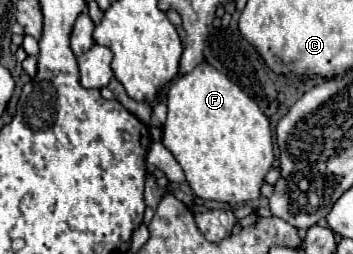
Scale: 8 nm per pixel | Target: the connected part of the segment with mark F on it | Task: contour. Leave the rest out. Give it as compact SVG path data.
M207 62L171 82L161 144L181 164L195 196L225 204L257 200L263 178L275 160L267 116L255 100Z

